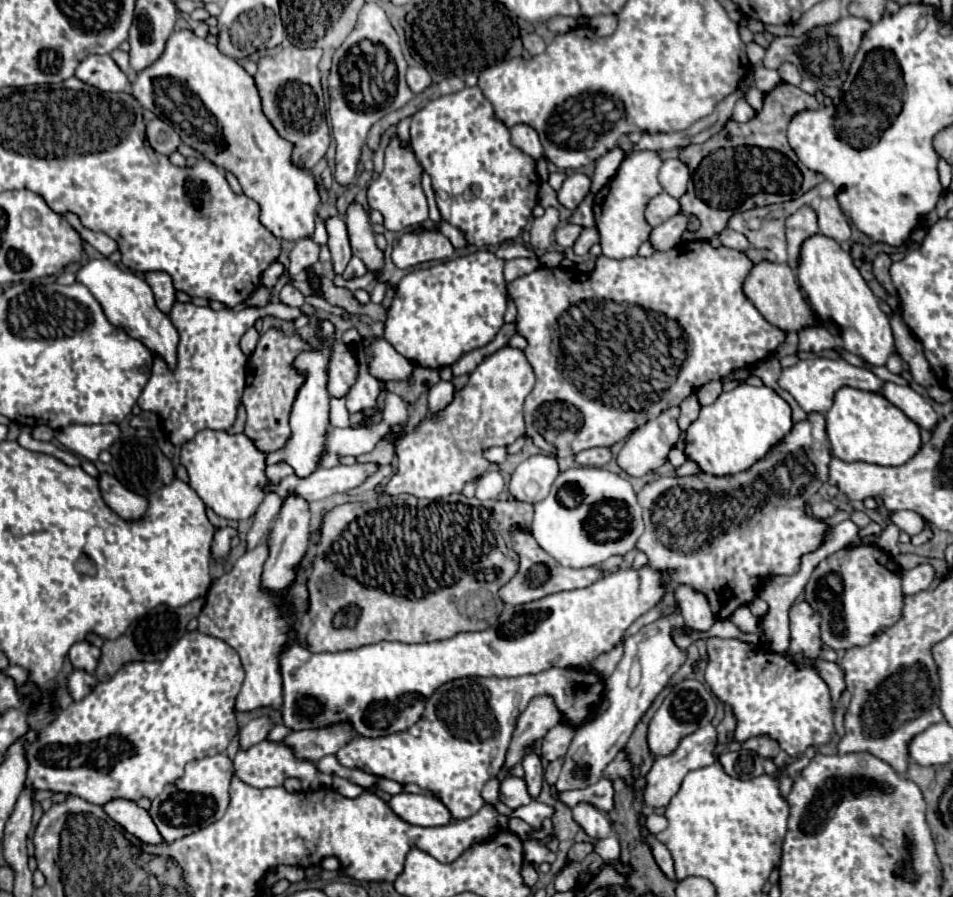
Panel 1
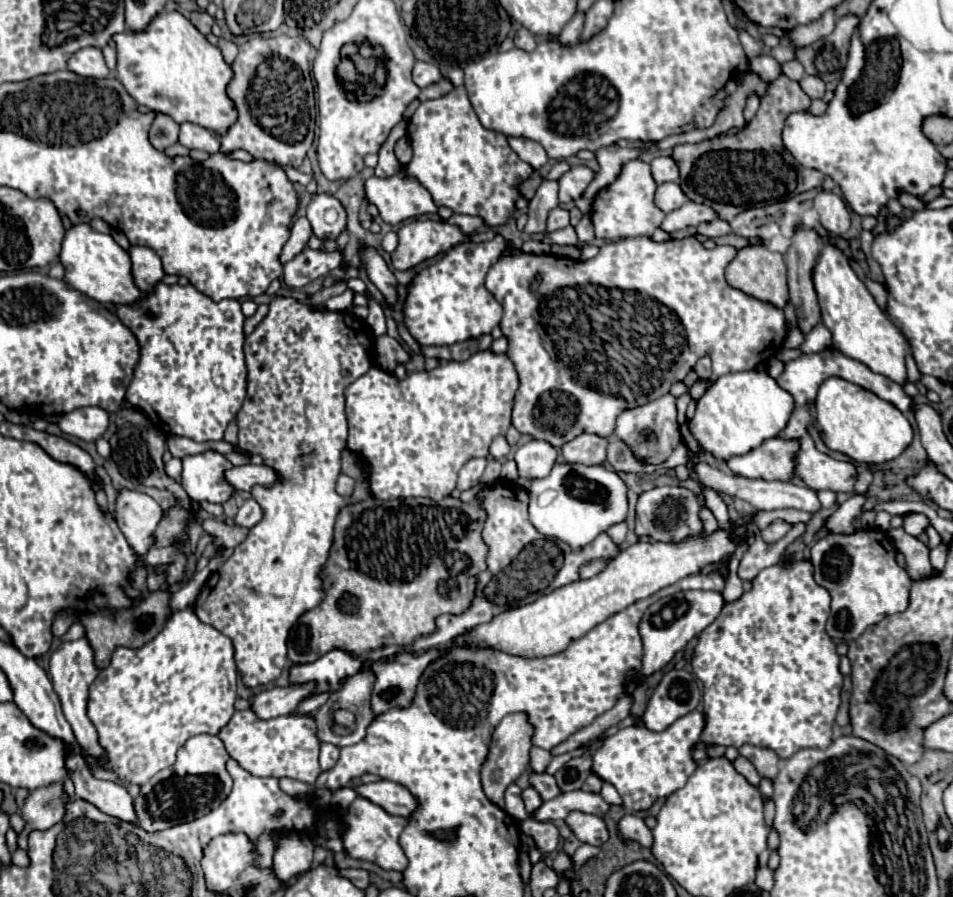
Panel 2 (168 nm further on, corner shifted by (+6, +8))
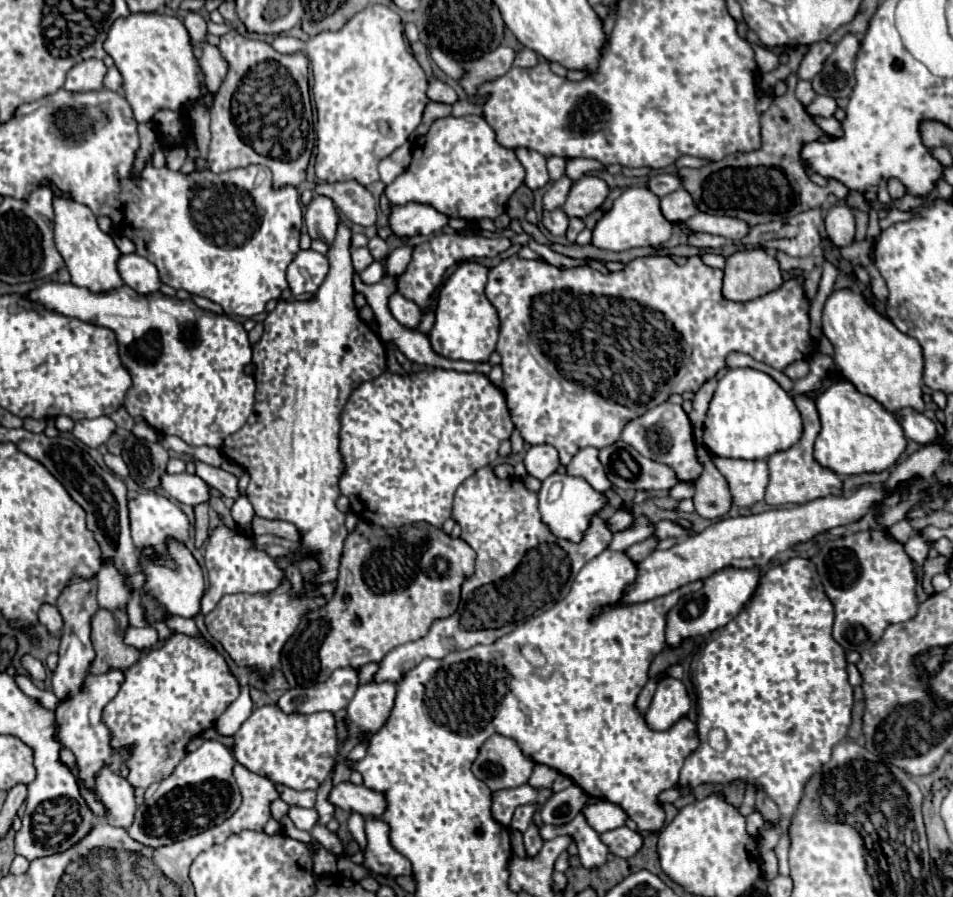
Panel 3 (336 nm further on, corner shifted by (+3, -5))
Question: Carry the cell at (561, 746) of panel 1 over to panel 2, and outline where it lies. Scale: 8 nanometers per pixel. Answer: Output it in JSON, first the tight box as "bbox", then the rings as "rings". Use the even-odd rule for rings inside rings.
{"bbox":[531,746,551,772],"rings":[[[533,746],[533,748],[531,748],[531,768],[533,768],[535,772],[545,772],[545,768],[547,768],[549,762],[551,762],[549,750],[543,750],[543,748],[539,748],[539,746]]]}

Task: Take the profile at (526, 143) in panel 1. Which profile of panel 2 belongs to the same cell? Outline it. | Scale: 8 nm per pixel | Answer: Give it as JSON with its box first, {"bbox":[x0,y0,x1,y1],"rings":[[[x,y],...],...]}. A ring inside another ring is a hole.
{"bbox":[509,136,549,168],"rings":[[[509,136],[509,146],[519,154],[521,160],[531,164],[533,168],[541,168],[549,160],[543,146],[539,146],[539,142],[531,142],[531,140],[523,138],[523,136],[519,136],[519,138]]]}

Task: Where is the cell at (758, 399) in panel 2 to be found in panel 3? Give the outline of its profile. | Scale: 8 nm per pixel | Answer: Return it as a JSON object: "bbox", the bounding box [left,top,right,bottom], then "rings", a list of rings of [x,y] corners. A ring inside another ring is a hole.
{"bbox":[704,367,802,459],"rings":[[[742,367],[728,369],[726,375],[718,381],[710,409],[704,421],[704,445],[718,457],[730,459],[768,459],[778,451],[790,449],[802,437],[802,417],[792,401],[792,397],[766,373]]]}

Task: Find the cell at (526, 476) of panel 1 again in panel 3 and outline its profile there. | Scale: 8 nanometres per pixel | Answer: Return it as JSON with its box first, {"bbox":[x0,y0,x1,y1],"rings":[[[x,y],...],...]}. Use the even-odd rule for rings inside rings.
{"bbox":[524,443,560,481],"rings":[[[546,443],[544,445],[532,445],[524,457],[524,465],[532,477],[544,481],[548,475],[552,475],[560,467],[558,451]]]}

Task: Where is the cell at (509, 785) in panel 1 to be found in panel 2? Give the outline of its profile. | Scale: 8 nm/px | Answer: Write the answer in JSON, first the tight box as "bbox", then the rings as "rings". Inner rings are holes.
{"bbox":[505,784,529,820],"rings":[[[509,784],[507,790],[505,790],[505,810],[517,820],[529,818],[527,810],[523,806],[523,800],[521,800],[521,788],[517,784]]]}

